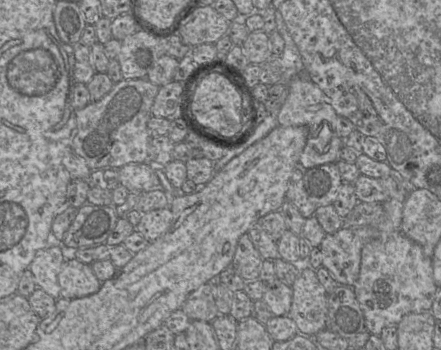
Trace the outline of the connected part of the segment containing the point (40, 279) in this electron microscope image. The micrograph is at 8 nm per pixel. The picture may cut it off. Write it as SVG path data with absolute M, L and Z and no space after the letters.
M51 243L35 256L28 268L37 287L55 299L60 298L58 274L65 261L60 245Z

